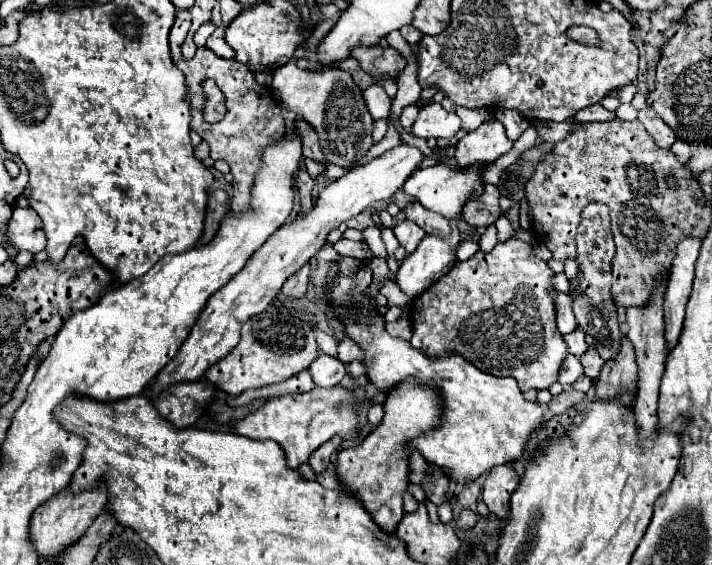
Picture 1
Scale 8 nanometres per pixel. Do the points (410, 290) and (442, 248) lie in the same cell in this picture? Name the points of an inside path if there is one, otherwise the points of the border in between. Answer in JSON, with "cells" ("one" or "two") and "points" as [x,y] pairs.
{"cells":"one","points":[[422,274]]}

